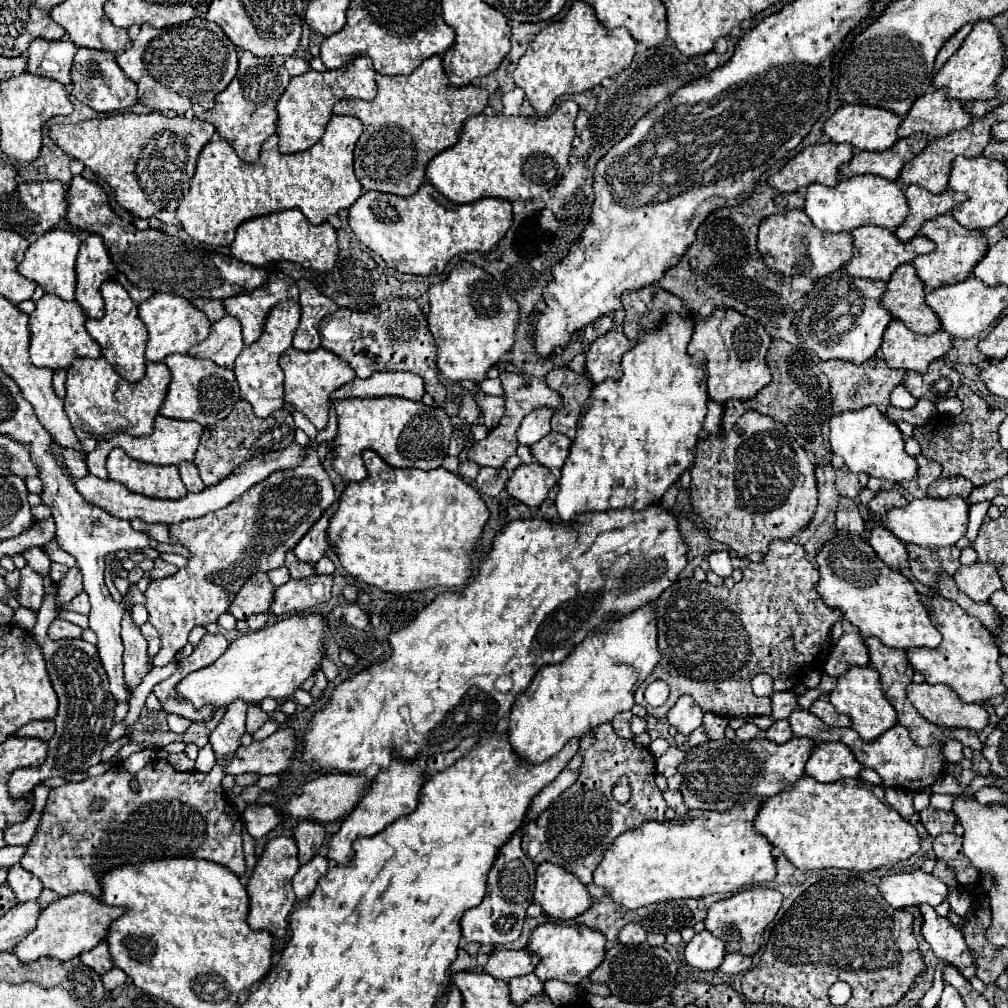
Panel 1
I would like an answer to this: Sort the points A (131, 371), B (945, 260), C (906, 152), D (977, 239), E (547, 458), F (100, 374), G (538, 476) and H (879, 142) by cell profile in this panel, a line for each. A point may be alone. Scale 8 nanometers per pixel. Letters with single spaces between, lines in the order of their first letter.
A
B D
C
E
F
G
H

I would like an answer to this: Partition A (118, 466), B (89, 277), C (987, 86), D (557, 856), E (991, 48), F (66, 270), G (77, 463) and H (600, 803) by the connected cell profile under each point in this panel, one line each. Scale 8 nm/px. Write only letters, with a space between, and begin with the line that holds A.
A
B
C E
D H
F
G

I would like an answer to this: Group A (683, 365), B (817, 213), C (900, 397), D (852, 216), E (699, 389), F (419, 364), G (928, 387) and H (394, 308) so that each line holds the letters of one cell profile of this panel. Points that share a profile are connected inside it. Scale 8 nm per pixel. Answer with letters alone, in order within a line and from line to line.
A E
B D
C
F H
G

